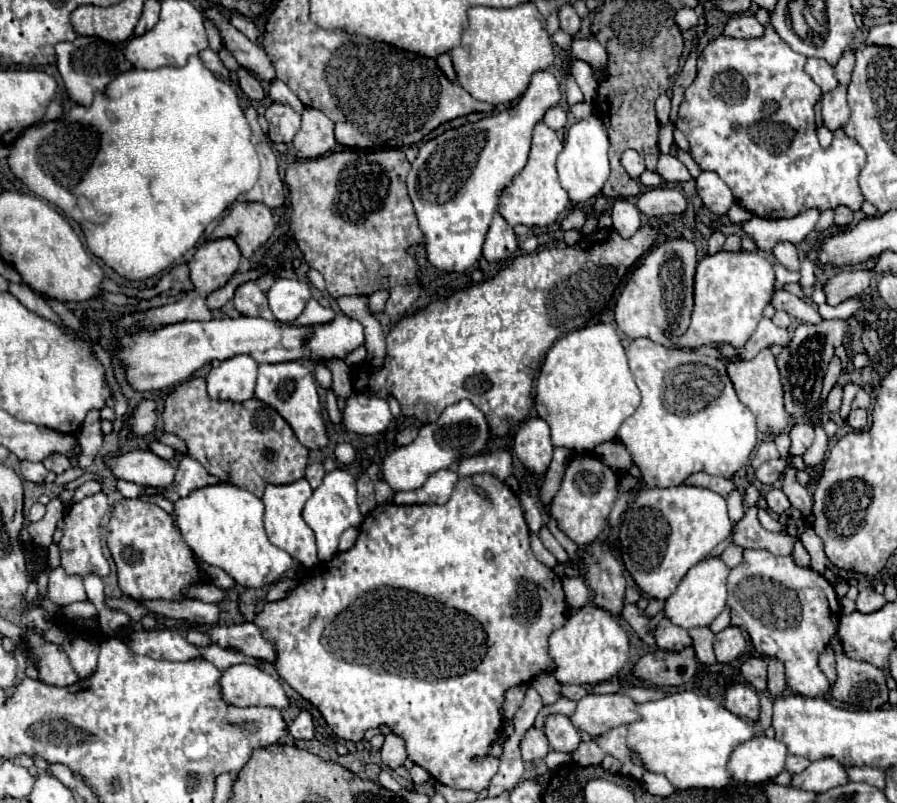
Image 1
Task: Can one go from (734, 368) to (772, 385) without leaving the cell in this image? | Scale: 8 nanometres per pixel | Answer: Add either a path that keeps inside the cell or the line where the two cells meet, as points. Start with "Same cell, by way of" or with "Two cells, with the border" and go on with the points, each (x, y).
Same cell, by way of (752, 378)

